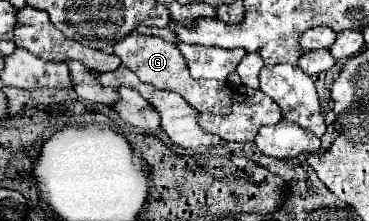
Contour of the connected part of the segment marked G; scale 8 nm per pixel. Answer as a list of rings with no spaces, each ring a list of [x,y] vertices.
[[[131,32],[123,40],[119,40],[113,46],[113,52],[123,60],[127,68],[131,68],[141,82],[147,82],[159,90],[171,90],[181,94],[197,112],[211,112],[211,114],[229,114],[231,112],[231,98],[233,98],[233,88],[225,82],[217,80],[195,80],[189,74],[189,68],[175,44],[165,42],[159,36],[145,36],[139,32]]]

